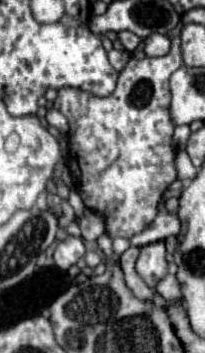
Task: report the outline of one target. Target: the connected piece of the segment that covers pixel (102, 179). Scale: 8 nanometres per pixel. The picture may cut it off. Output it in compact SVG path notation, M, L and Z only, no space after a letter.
M174 36L170 54L144 60L132 58L120 72L116 90L106 98L76 88L58 90L54 108L62 110L70 124L68 144L80 172L80 196L90 210L98 210L106 216L106 232L110 238L132 238L142 232L156 218L160 196L170 182L176 180L176 150L172 144L174 124L168 116L168 78L180 66L180 38Z

